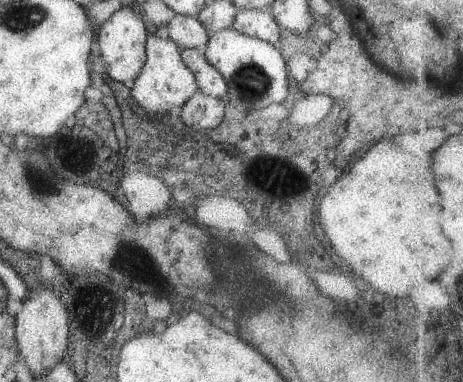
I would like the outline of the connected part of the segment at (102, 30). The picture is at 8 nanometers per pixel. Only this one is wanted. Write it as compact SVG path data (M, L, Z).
M122 6L116 10L96 28L96 40L99 46L100 59L104 64L105 72L119 82L134 80L139 74L141 66L145 64L144 46L147 40L145 24L140 19L140 11L137 7Z

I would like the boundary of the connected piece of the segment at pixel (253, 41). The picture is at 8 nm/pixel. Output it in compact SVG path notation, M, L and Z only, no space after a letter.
M232 26L213 32L202 48L207 62L219 72L227 85L225 101L236 102L235 110L251 112L279 104L286 99L287 66L277 45L237 32Z

